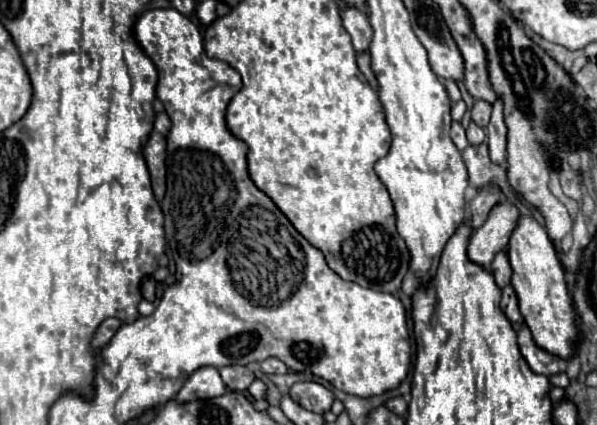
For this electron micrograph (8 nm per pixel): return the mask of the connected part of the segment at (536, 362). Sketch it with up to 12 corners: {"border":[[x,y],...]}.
{"border":[[527,325],[519,329],[519,349],[535,373],[549,377],[567,369],[567,359],[547,353]]}

